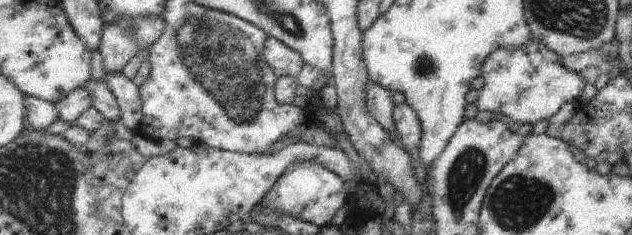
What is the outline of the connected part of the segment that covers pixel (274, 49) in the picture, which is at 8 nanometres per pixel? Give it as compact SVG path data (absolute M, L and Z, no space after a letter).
M270 36L267 37L264 55L278 78L287 76L295 78L306 65L297 51L293 51L285 43Z

